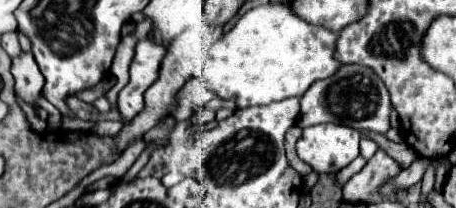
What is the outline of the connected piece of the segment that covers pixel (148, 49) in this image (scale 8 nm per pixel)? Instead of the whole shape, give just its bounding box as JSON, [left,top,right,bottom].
[117,39,165,119]

